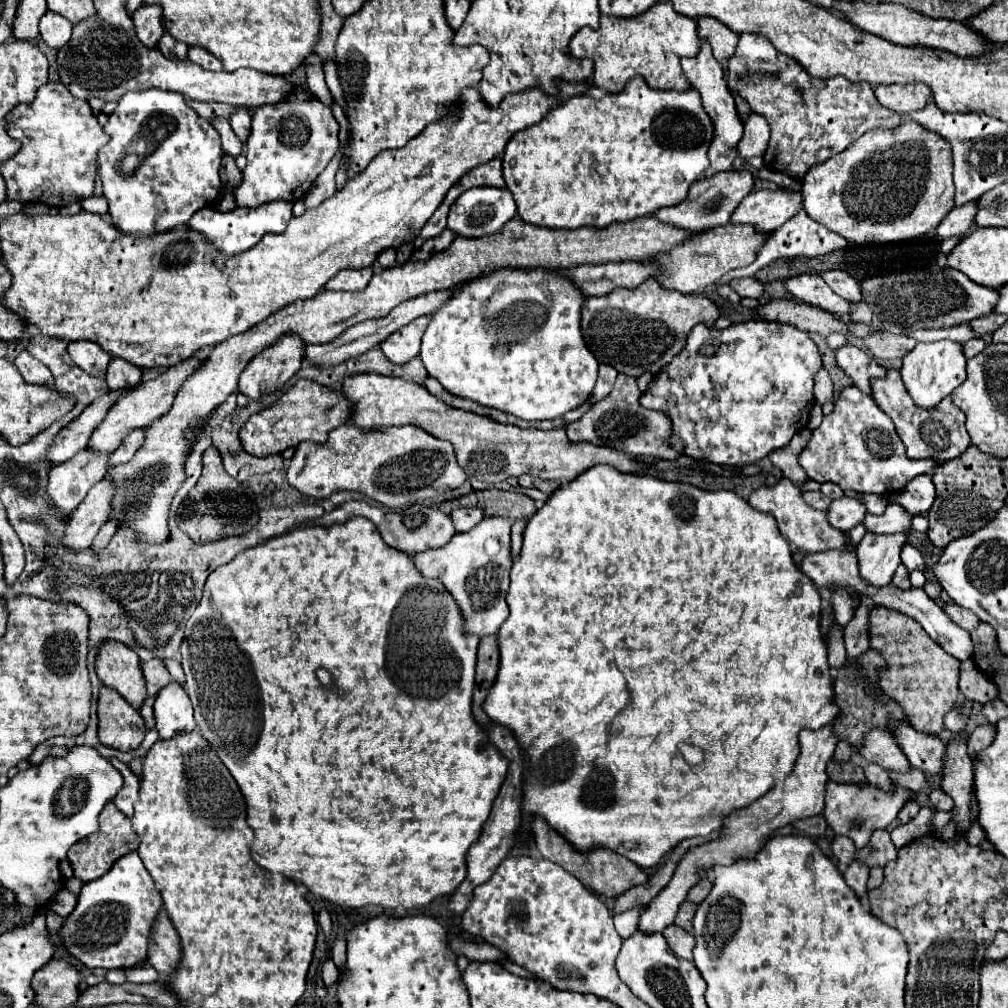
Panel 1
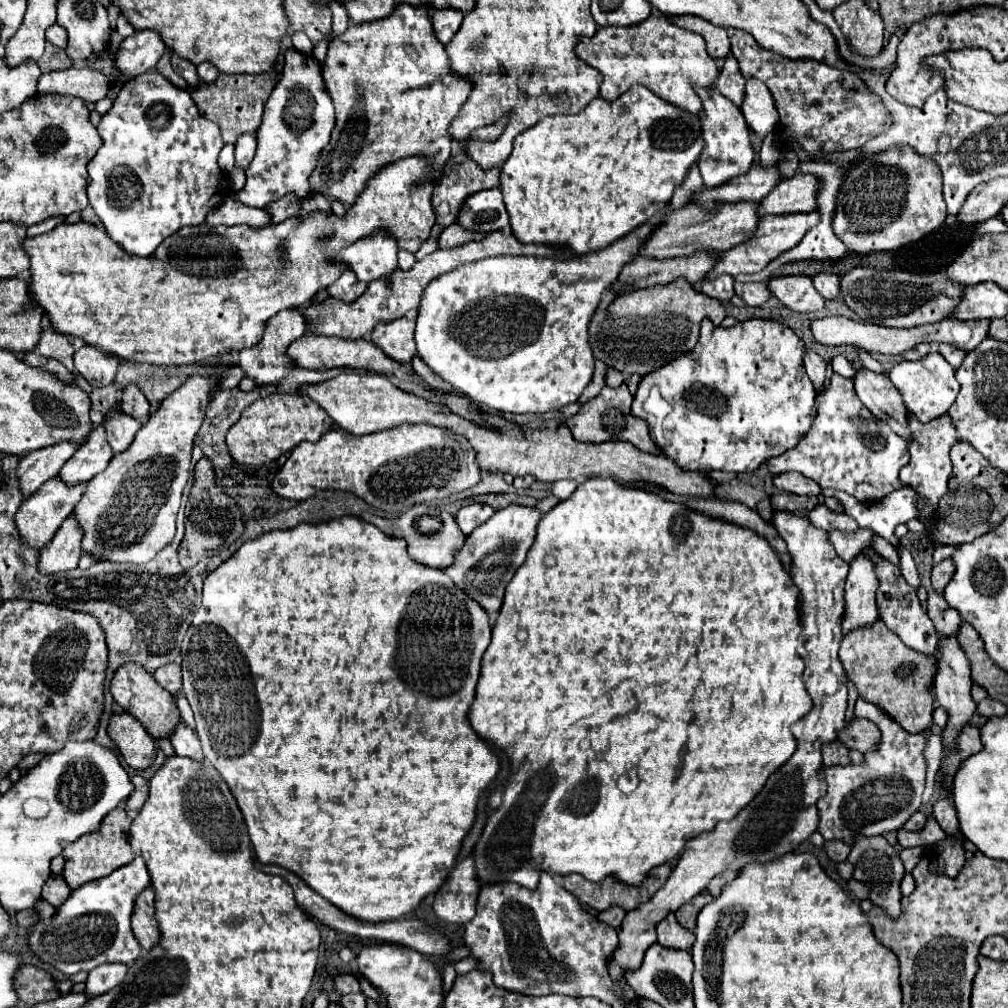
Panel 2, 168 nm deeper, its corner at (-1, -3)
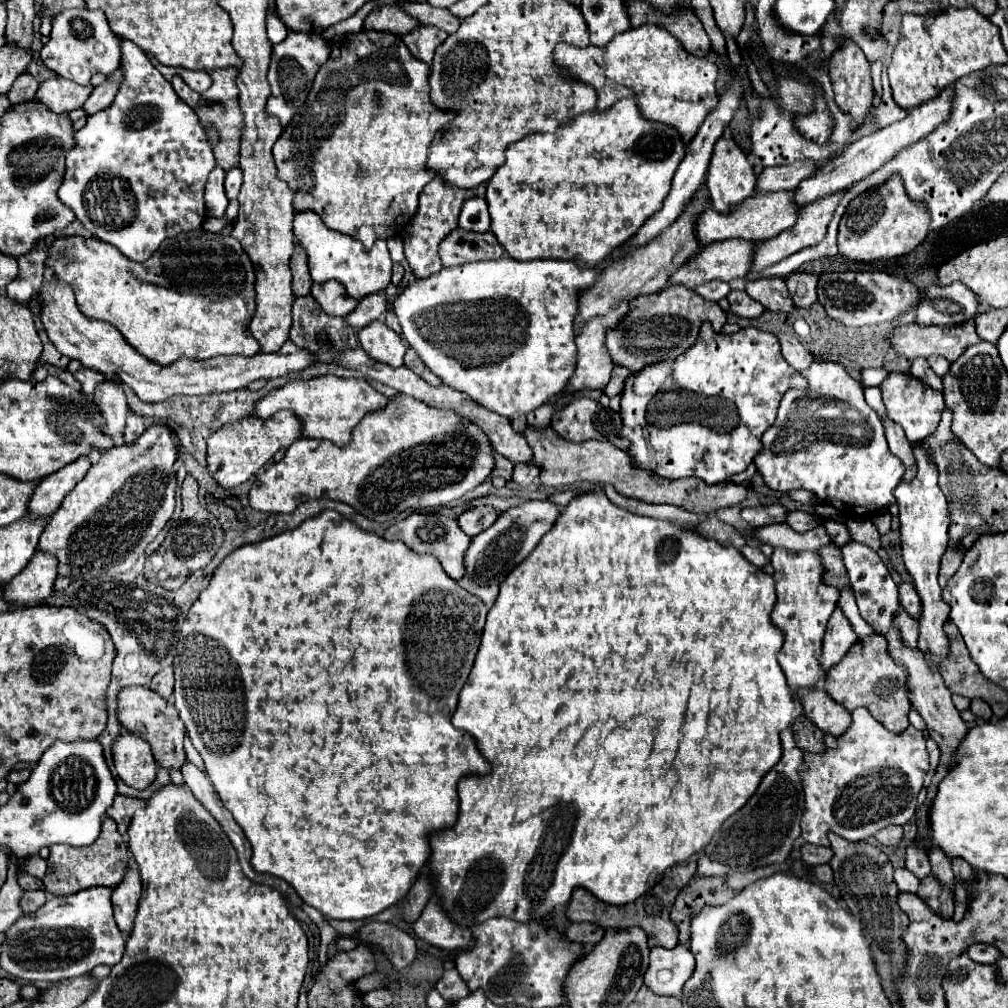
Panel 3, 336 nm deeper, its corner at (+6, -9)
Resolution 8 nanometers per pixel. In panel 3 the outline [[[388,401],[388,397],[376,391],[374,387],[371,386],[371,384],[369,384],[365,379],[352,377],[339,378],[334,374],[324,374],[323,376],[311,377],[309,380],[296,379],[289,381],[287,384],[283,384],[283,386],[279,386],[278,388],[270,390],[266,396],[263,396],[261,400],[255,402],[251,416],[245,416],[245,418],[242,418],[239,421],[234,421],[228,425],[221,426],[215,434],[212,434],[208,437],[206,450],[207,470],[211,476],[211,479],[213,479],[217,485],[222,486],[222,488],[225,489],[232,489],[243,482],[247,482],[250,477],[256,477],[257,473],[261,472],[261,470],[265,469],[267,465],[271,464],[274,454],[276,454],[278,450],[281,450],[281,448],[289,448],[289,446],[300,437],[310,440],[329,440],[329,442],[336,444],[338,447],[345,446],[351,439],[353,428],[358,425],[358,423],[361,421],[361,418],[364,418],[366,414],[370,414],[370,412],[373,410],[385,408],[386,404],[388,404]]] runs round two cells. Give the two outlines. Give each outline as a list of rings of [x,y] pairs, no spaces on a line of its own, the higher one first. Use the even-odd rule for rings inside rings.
[[[324,374],[323,376],[311,377],[309,380],[292,380],[270,390],[266,396],[254,403],[251,415],[255,418],[268,419],[281,412],[281,410],[289,410],[296,414],[298,420],[303,427],[301,438],[310,440],[329,440],[338,447],[345,446],[351,439],[352,430],[364,418],[366,414],[370,414],[373,410],[385,408],[388,404],[388,397],[376,391],[371,384],[365,379],[360,378],[339,378],[334,374]]]
[[[281,410],[268,419],[245,416],[239,421],[221,426],[207,440],[206,461],[211,479],[225,489],[247,482],[250,477],[256,477],[257,473],[271,464],[278,450],[287,449],[298,440],[302,429],[296,414],[289,410]]]

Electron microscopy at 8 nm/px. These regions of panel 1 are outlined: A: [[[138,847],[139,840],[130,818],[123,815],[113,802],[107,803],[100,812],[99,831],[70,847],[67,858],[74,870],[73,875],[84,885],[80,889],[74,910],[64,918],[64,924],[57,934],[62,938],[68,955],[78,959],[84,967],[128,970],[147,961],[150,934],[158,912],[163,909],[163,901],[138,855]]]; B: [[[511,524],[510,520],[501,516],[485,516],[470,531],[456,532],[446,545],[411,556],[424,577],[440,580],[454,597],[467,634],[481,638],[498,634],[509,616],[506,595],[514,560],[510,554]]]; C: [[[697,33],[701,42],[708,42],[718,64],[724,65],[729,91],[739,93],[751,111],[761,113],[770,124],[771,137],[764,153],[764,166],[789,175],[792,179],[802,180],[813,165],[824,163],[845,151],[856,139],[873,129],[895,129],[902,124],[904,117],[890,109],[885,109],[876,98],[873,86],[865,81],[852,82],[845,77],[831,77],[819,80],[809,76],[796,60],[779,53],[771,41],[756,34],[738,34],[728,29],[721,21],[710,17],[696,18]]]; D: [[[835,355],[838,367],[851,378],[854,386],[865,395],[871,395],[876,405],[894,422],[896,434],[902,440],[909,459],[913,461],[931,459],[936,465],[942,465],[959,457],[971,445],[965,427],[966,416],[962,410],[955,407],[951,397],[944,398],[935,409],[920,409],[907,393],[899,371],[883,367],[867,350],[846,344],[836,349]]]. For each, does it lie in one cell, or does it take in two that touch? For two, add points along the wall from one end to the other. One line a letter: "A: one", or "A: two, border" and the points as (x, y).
A: two, border (136, 850), (131, 850), (122, 855), (100, 876), (84, 883)
B: one
C: two, border (739, 34), (733, 55), (725, 65)
D: two, border (887, 369), (884, 376), (875, 377), (870, 382), (871, 394)

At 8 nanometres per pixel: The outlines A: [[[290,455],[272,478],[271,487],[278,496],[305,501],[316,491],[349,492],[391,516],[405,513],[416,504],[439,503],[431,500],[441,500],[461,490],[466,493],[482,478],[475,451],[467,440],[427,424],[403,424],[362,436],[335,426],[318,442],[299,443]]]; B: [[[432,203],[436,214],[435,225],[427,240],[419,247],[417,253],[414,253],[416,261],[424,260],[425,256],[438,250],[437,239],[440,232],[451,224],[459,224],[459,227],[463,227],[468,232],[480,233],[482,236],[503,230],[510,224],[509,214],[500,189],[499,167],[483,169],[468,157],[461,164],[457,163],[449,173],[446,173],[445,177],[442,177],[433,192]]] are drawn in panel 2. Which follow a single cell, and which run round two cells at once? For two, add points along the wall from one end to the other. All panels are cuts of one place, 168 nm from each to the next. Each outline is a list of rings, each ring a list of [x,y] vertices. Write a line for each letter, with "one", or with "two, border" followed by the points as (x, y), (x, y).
A: one
B: two, border (499, 187), (494, 186), (471, 193), (462, 202), (456, 222)

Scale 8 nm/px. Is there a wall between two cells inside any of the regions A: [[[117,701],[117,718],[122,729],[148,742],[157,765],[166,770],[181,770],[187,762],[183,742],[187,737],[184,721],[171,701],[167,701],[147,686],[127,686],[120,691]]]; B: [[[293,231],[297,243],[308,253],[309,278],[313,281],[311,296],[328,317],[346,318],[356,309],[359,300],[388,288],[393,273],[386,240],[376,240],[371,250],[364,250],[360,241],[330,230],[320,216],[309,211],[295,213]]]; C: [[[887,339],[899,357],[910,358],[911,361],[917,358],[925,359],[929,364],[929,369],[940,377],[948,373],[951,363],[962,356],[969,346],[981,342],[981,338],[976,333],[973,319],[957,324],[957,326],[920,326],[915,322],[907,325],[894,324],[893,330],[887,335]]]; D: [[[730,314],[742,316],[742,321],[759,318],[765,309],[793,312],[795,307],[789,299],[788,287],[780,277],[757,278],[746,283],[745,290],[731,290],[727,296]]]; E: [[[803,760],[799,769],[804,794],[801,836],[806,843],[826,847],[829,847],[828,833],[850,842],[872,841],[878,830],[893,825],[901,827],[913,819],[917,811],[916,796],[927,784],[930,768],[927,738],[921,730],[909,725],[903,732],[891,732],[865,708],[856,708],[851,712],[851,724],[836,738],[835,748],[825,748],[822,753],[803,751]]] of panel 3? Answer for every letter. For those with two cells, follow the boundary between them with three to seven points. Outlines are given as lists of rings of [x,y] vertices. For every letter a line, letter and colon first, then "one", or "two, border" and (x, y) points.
A: one
B: two, border (313, 283), (337, 280), (343, 286), (344, 291), (358, 301)
C: two, border (925, 359), (932, 354), (937, 354), (944, 357), (950, 363)
D: two, border (745, 290), (755, 299), (764, 309)
E: one

